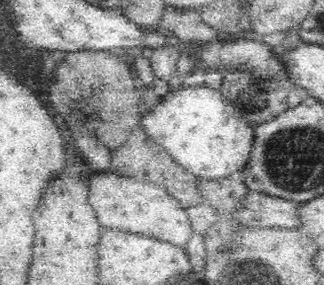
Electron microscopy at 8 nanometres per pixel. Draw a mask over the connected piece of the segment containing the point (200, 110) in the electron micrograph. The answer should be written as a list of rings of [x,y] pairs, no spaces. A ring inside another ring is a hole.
[[[182,85],[182,89],[167,92],[158,102],[142,109],[138,128],[156,148],[168,151],[190,173],[214,179],[232,175],[234,171],[239,174],[246,165],[255,128],[240,117],[236,104],[220,90],[204,85],[193,88]]]

